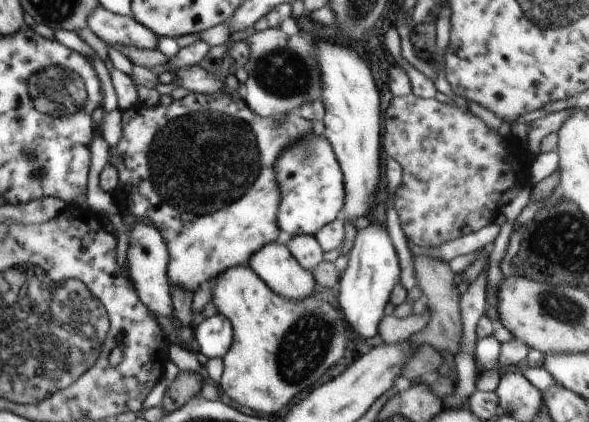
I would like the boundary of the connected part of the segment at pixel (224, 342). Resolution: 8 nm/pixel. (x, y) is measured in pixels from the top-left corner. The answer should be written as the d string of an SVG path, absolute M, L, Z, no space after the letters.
M216 313L200 322L194 332L194 347L206 358L223 358L233 341L233 328L224 314Z

